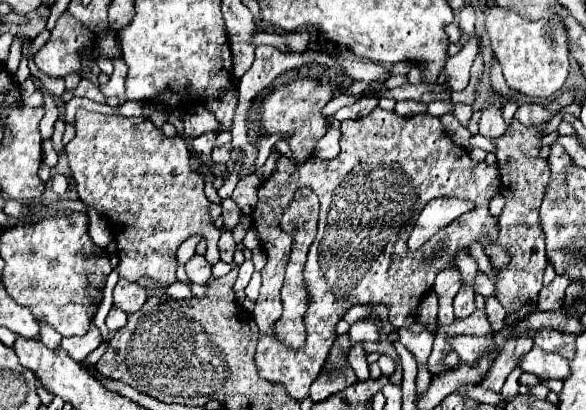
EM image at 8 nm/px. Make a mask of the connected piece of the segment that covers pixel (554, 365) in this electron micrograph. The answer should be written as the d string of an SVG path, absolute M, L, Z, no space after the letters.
M533 346L525 356L519 360L519 368L523 372L531 372L537 378L559 378L565 380L569 376L569 362L563 356L545 352Z

